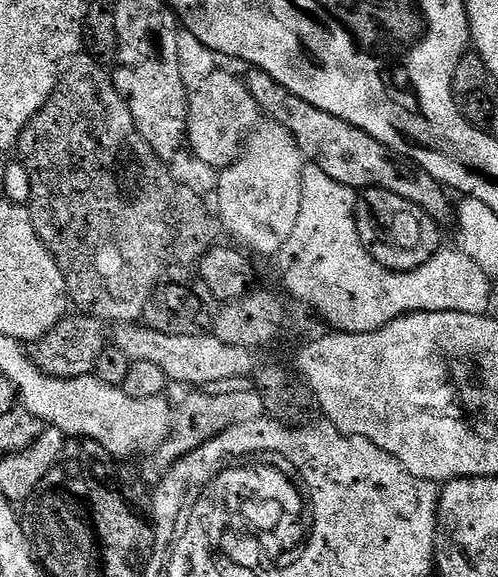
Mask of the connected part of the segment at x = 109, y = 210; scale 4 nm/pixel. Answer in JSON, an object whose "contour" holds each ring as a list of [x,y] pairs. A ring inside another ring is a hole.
{"contour":[[[77,54],[63,65],[59,80],[56,81],[56,88],[52,92],[52,97],[45,102],[42,110],[24,128],[24,133],[20,135],[18,145],[19,159],[26,166],[30,174],[30,211],[34,230],[38,238],[45,246],[52,251],[52,257],[58,262],[58,266],[64,275],[64,281],[68,287],[68,298],[73,305],[76,304],[81,313],[85,316],[94,316],[98,320],[111,322],[113,325],[123,326],[139,321],[144,315],[146,302],[152,296],[152,291],[156,289],[156,283],[160,281],[166,269],[162,266],[164,260],[166,232],[158,232],[158,228],[152,228],[150,220],[166,220],[166,202],[168,194],[166,188],[172,179],[173,173],[168,173],[169,165],[163,160],[159,160],[150,150],[150,146],[142,138],[142,134],[136,128],[134,118],[126,106],[126,102],[118,94],[116,85],[112,83],[109,69],[95,60],[93,56],[87,54]]]}

